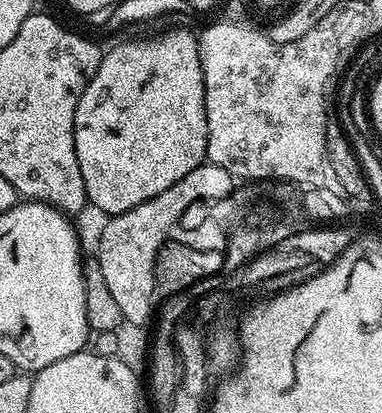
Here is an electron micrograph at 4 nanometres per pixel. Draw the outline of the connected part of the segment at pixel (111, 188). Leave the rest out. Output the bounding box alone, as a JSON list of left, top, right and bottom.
[74,31,208,217]

